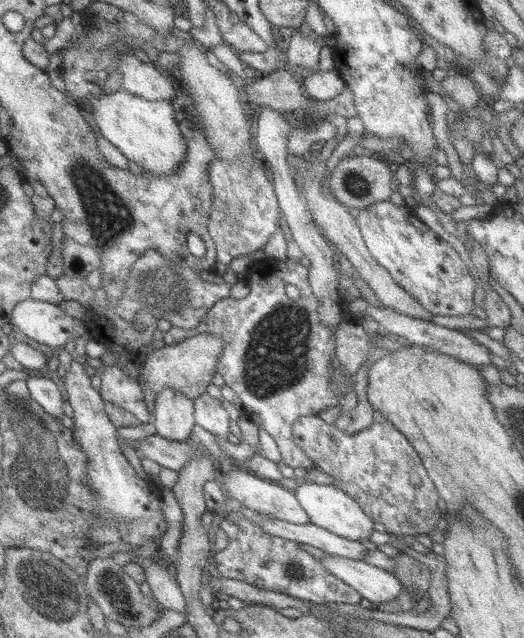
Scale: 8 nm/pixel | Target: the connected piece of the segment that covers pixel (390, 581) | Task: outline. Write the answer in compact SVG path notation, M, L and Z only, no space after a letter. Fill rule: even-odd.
M327 554L319 559L322 569L350 586L361 598L377 605L391 602L402 594L402 582L389 571L369 565L363 560Z

